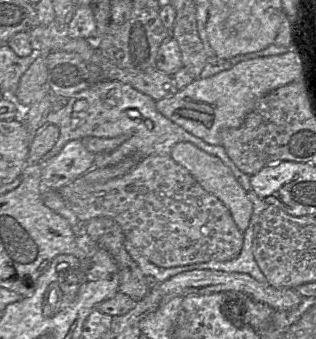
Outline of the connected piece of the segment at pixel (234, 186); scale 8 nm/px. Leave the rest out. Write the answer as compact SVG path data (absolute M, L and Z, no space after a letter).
M189 142L176 143L170 153L171 158L184 167L207 192L216 196L229 209L241 232L244 232L253 212L252 202L247 192L234 177L232 171L218 157L210 155Z

